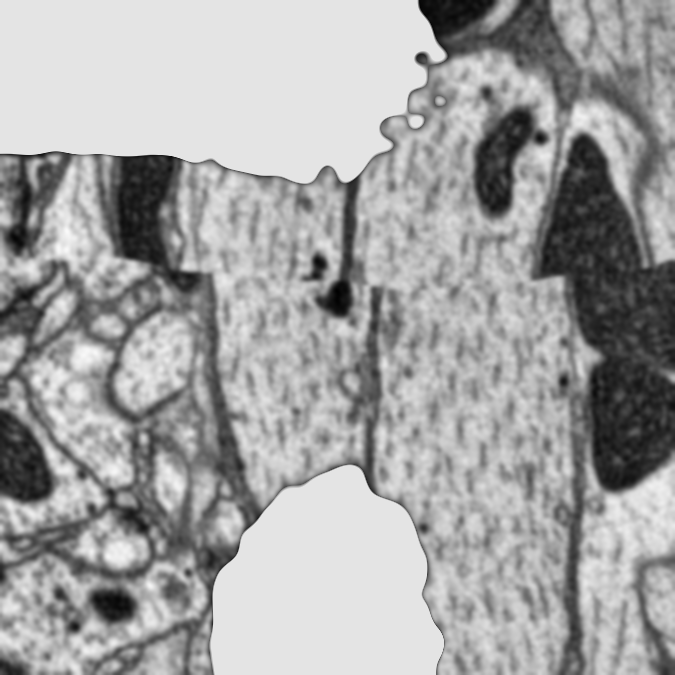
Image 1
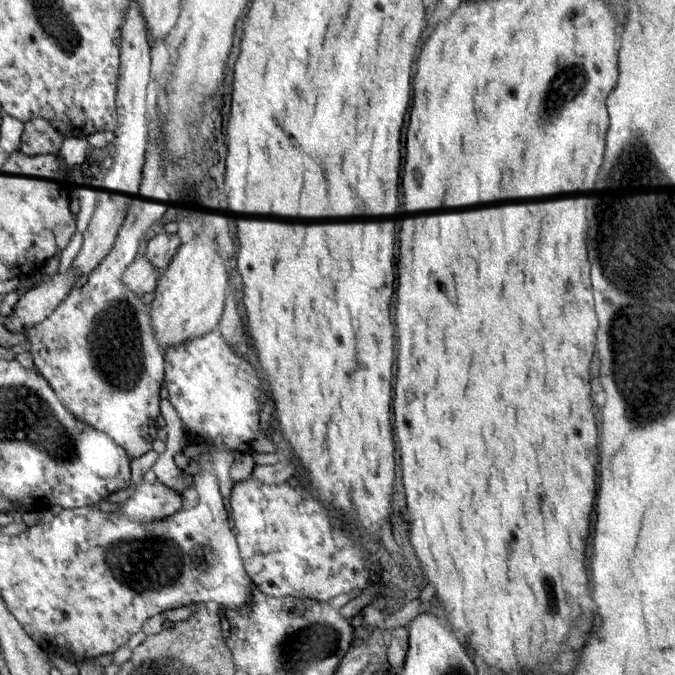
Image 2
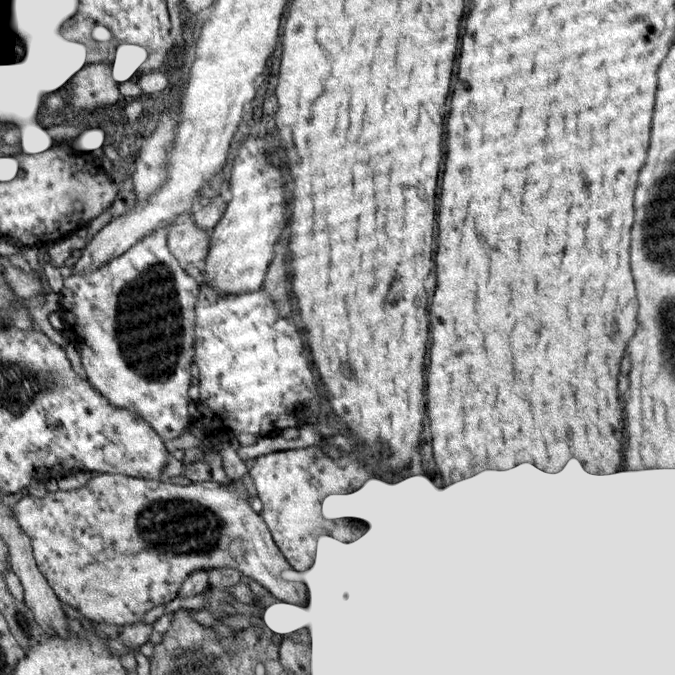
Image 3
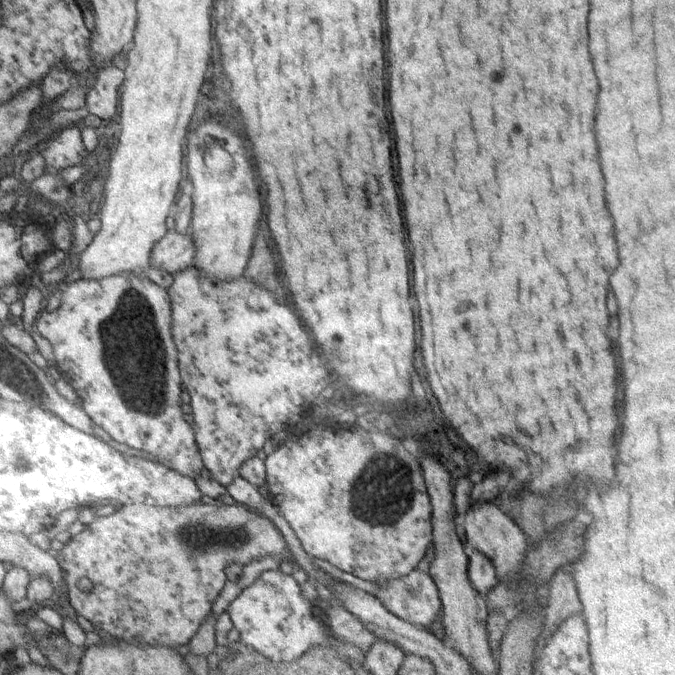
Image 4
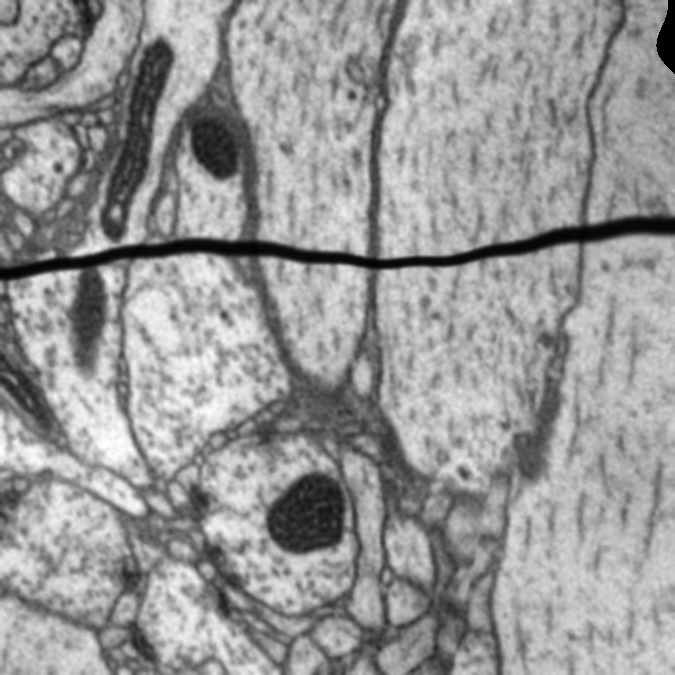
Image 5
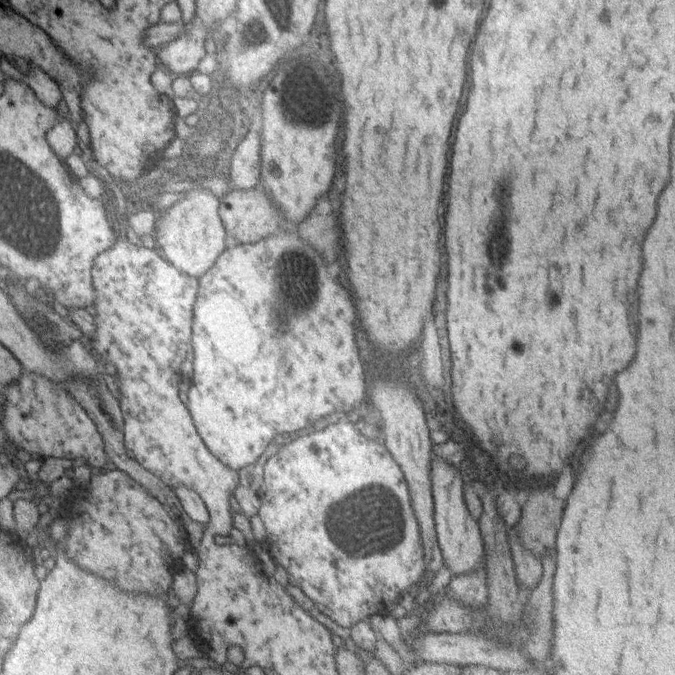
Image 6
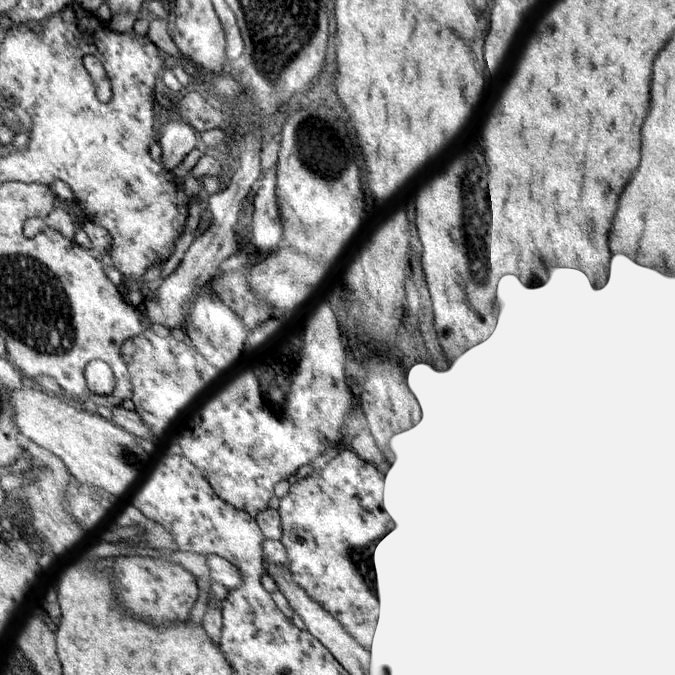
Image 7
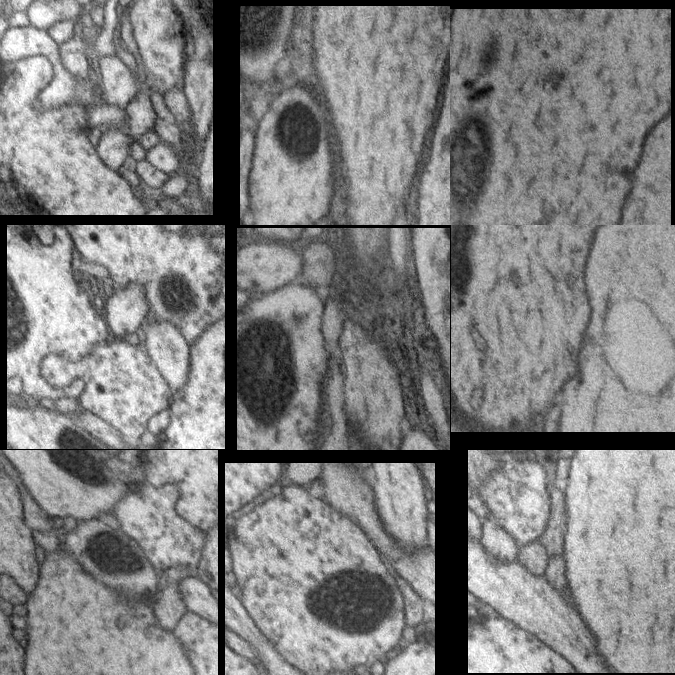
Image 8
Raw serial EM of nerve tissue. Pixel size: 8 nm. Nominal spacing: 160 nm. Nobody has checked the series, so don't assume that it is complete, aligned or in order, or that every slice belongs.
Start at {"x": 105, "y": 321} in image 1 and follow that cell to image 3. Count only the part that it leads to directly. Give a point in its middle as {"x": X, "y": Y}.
{"x": 189, "y": 243}

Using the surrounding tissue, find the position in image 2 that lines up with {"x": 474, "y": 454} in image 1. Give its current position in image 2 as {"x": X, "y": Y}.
{"x": 497, "y": 407}

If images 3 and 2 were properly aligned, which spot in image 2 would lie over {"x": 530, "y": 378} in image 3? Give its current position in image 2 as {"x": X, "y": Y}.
{"x": 495, "y": 393}

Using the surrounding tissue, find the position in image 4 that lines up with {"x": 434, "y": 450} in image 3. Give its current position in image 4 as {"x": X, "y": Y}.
{"x": 442, "y": 418}

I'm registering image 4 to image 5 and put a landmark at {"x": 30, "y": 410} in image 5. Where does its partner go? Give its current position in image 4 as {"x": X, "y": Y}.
{"x": 92, "y": 437}

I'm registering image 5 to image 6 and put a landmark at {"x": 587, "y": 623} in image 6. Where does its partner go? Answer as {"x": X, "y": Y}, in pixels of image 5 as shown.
{"x": 540, "y": 577}

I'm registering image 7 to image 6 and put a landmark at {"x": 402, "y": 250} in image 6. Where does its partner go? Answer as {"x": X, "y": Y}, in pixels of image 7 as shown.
{"x": 387, "y": 282}

